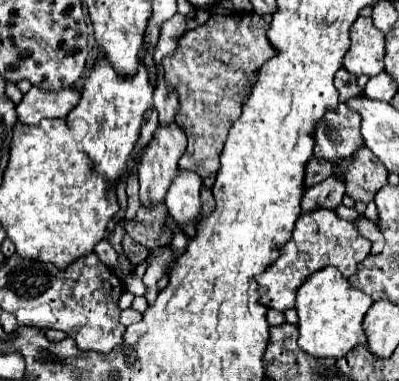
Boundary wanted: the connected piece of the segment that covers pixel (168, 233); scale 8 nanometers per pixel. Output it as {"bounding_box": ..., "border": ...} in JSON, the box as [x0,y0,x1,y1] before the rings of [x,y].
{"bounding_box":[126,207,172,249],"border":[[[140,207],[136,221],[140,223],[126,223],[126,233],[140,245],[152,249],[172,241],[172,229],[166,227],[166,207]]]}

